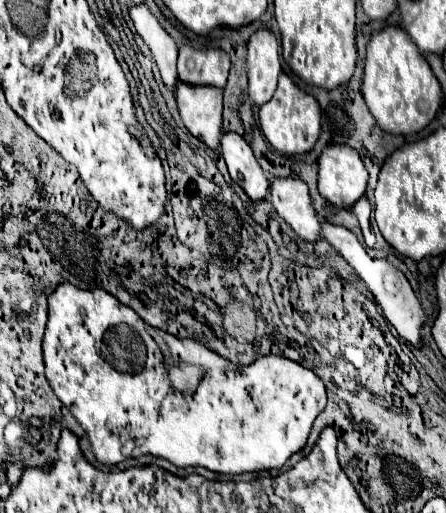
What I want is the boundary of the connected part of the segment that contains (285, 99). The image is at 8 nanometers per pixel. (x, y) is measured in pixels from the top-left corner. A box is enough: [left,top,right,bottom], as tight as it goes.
[260,74,320,154]

